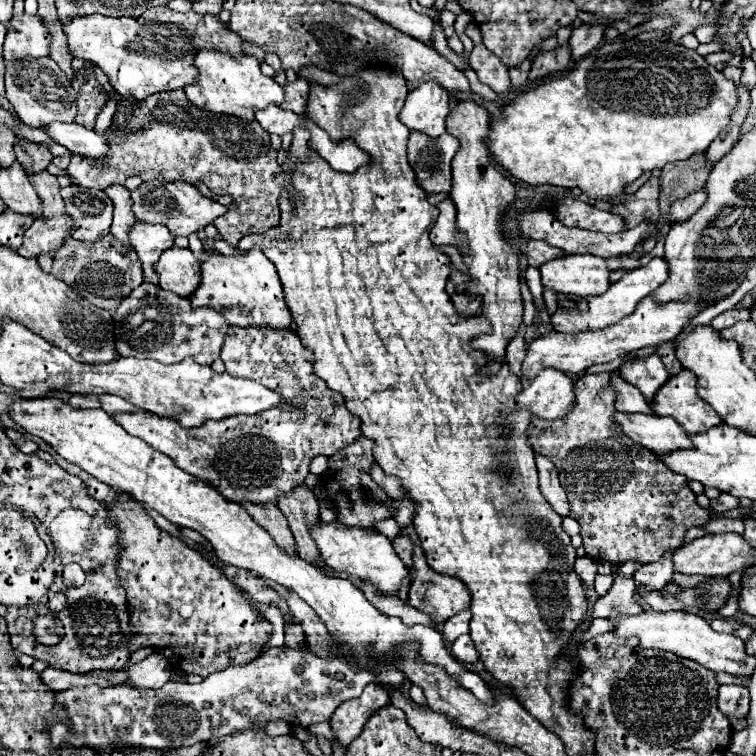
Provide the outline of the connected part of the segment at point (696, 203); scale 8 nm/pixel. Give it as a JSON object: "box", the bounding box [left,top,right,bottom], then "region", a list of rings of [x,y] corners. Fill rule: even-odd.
{"box":[670,191,706,223],"region":[[[696,191],[684,199],[678,199],[670,205],[670,223],[682,223],[686,219],[690,219],[706,201],[706,193],[704,191]]]}

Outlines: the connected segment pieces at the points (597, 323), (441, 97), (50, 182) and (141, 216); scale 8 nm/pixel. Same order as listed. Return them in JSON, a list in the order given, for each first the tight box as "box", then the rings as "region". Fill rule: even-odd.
[{"box":[550,257,668,333],"region":[[[652,257],[652,261],[648,265],[638,267],[634,271],[626,273],[620,281],[612,283],[612,287],[604,295],[596,295],[596,297],[588,297],[588,299],[576,299],[576,303],[580,303],[580,311],[560,311],[558,309],[552,315],[550,323],[560,333],[580,333],[580,331],[588,331],[588,329],[602,329],[602,327],[614,325],[620,319],[632,315],[632,311],[636,311],[636,305],[646,295],[654,293],[666,279],[668,279],[668,261],[666,261],[666,257]]]},{"box":[400,81,448,137],"region":[[[424,81],[408,93],[400,111],[400,121],[412,131],[438,137],[446,131],[448,113],[448,91],[444,91],[438,81]]]},{"box":[18,171,74,257],"region":[[[40,171],[40,175],[30,175],[30,179],[36,183],[40,199],[44,199],[44,219],[34,221],[24,233],[24,243],[18,249],[22,257],[38,257],[40,253],[56,251],[72,235],[74,225],[74,219],[66,213],[66,205],[60,197],[56,177],[48,171]]]},{"box":[132,181,228,237],"region":[[[148,181],[142,183],[136,191],[132,191],[132,201],[134,201],[134,215],[138,221],[144,223],[162,223],[170,229],[170,233],[174,237],[182,235],[188,237],[192,233],[198,233],[200,229],[204,229],[206,225],[214,223],[220,215],[224,215],[228,211],[228,207],[206,199],[204,195],[200,195],[200,191],[188,183],[164,183],[164,181]]]}]

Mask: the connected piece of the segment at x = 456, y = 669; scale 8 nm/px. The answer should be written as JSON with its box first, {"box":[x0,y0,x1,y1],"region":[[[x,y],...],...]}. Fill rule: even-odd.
{"box":[10,397,496,753],"region":[[[54,397],[44,399],[16,399],[10,407],[10,417],[30,435],[36,435],[50,443],[58,455],[62,455],[68,463],[74,463],[94,475],[98,481],[114,487],[116,491],[132,495],[136,501],[146,503],[160,515],[164,515],[168,521],[172,521],[178,527],[188,527],[204,535],[216,553],[216,557],[228,565],[242,567],[250,573],[256,573],[260,577],[272,579],[284,587],[290,587],[304,599],[320,617],[320,621],[326,625],[328,635],[334,643],[338,643],[340,651],[332,651],[330,657],[318,657],[314,651],[302,647],[302,649],[290,649],[290,647],[272,647],[262,657],[256,657],[254,661],[240,665],[240,667],[226,667],[218,673],[208,675],[196,685],[190,683],[172,683],[168,681],[160,689],[134,689],[128,685],[110,685],[110,687],[70,687],[66,691],[54,693],[54,707],[50,715],[46,717],[48,733],[54,747],[62,747],[64,743],[72,747],[90,747],[96,751],[112,753],[116,751],[118,743],[124,747],[136,747],[136,749],[168,749],[168,747],[186,747],[194,743],[206,743],[222,739],[224,735],[232,735],[236,731],[246,731],[254,725],[264,725],[270,721],[286,721],[290,727],[310,727],[314,723],[328,721],[336,707],[344,699],[360,697],[360,691],[370,685],[378,683],[384,687],[402,687],[406,683],[404,671],[398,667],[400,649],[406,643],[418,645],[418,659],[422,659],[428,665],[442,667],[450,677],[458,679],[458,685],[466,691],[472,691],[476,699],[480,699],[486,705],[496,703],[496,689],[490,687],[476,671],[468,671],[464,663],[456,661],[450,655],[448,645],[444,643],[442,631],[434,625],[406,625],[398,617],[388,617],[380,613],[366,597],[364,593],[348,579],[340,577],[328,577],[322,575],[316,567],[306,563],[300,557],[290,557],[276,543],[272,543],[272,537],[252,521],[252,517],[246,513],[244,507],[238,503],[228,503],[222,495],[216,495],[214,487],[208,487],[208,483],[196,479],[194,475],[180,469],[168,455],[162,455],[142,439],[136,439],[128,435],[114,417],[110,417],[102,409],[72,409],[68,403],[62,403]],[[60,713],[66,713],[66,719],[60,719]]]}

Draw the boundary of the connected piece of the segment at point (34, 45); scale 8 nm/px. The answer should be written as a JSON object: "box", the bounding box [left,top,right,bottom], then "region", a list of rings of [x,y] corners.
{"box":[4,15,48,63],"region":[[[14,15],[4,41],[4,61],[18,63],[26,57],[40,59],[48,55],[48,29],[38,15]]]}

